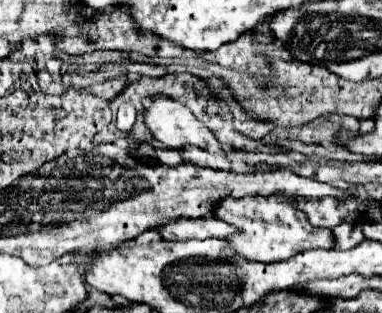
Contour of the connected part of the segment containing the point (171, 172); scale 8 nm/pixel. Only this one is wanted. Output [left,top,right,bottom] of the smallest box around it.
[28,143,346,265]

